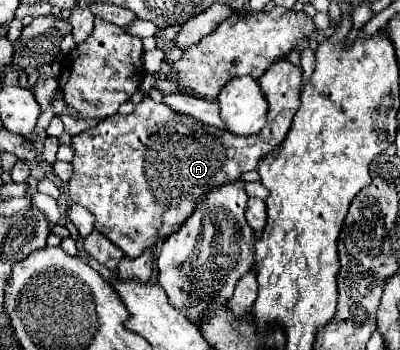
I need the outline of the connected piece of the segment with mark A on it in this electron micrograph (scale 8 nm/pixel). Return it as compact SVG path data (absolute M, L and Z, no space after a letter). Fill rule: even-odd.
M284 58L272 64L272 68L268 68L268 72L264 72L258 82L270 104L270 112L268 124L254 136L230 136L226 130L218 130L180 112L172 112L172 108L166 108L164 102L154 102L150 96L136 104L130 114L114 114L106 120L100 120L96 128L76 134L70 144L74 150L74 174L68 182L70 198L96 216L96 230L104 232L128 258L138 258L146 248L156 246L158 242L166 240L166 236L176 232L194 212L198 198L208 194L214 186L218 188L240 180L244 172L258 166L262 156L282 144L300 106L302 68Z

